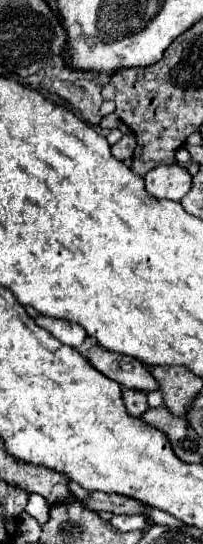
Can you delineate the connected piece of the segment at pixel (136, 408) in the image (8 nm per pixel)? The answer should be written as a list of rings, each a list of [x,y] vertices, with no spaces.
[[[122,388],[122,398],[126,402],[126,408],[132,416],[142,416],[150,406],[148,406],[148,400],[146,396],[140,392],[140,390],[130,390],[130,388]]]

